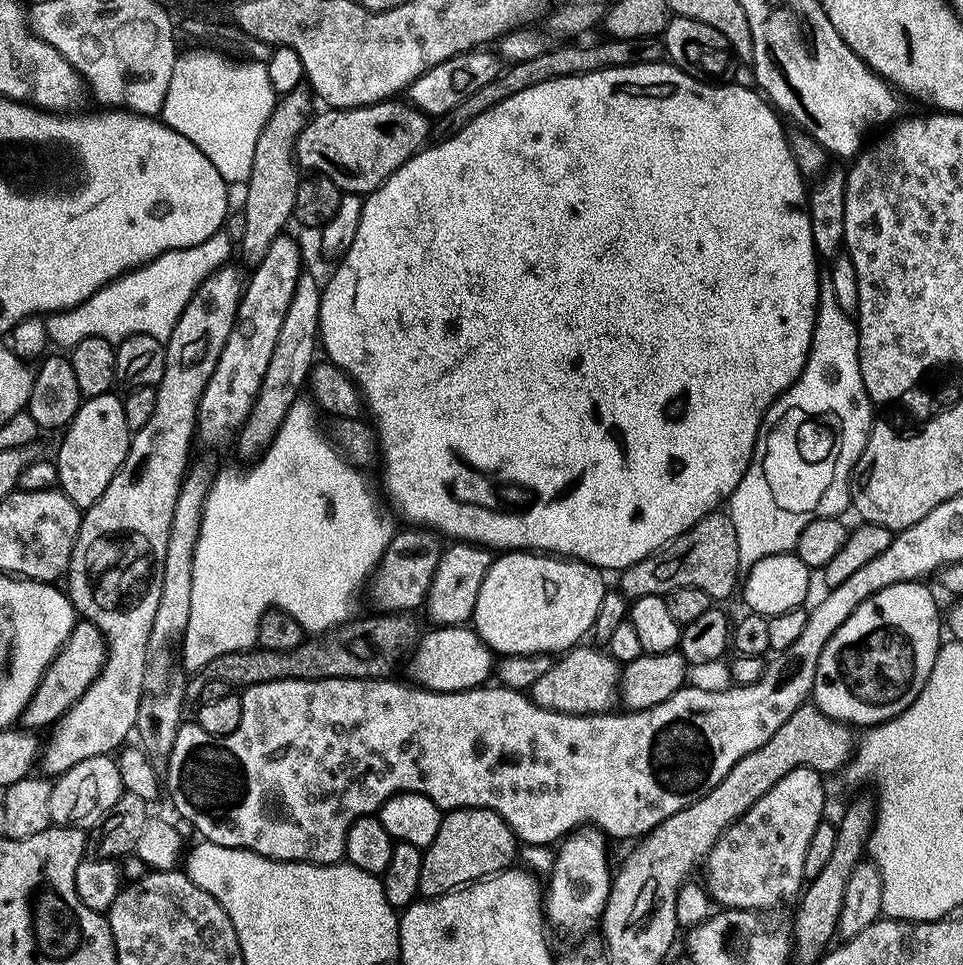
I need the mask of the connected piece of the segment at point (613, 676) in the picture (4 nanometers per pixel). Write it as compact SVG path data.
M577 646L557 659L534 682L530 699L547 712L565 712L567 716L594 716L604 714L618 700L618 664L607 651Z

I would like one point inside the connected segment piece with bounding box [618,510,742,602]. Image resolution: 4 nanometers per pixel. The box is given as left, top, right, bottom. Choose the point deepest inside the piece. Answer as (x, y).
(706, 556)

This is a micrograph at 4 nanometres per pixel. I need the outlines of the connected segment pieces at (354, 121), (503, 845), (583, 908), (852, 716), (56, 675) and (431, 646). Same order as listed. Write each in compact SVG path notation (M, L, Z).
M389 98L378 104L367 104L361 108L328 108L312 121L308 120L296 136L295 163L309 173L319 173L330 178L344 194L371 194L403 166L410 157L425 147L428 136L429 117L417 112L410 104Z
M453 808L443 813L438 834L423 854L420 896L435 898L505 871L515 856L517 859L518 841L512 827L494 810Z
M580 826L559 841L555 849L550 865L552 877L548 880L548 888L546 884L546 901L543 905L551 935L556 935L564 946L575 946L585 936L593 935L600 917L604 915L604 903L608 900L614 877L610 870L608 873L607 843L605 833L599 828Z
M909 582L886 586L866 598L866 602L858 605L854 614L834 630L818 658L812 682L810 700L822 710L822 714L849 726L875 726L893 720L915 702L930 678L936 651L942 643L942 612L936 609L936 600L926 585L924 582Z
M81 619L72 627L68 640L61 646L60 653L50 662L50 666L42 674L42 678L36 682L36 689L32 691L32 698L24 705L22 724L28 730L48 730L56 721L68 712L82 694L98 678L98 674L104 665L104 659L108 653L108 645L104 642L104 636L100 627L91 624L88 620Z
M436 626L431 630L421 635L410 653L412 676L416 679L413 681L419 687L429 692L469 692L489 683L494 672L494 653L471 627Z

